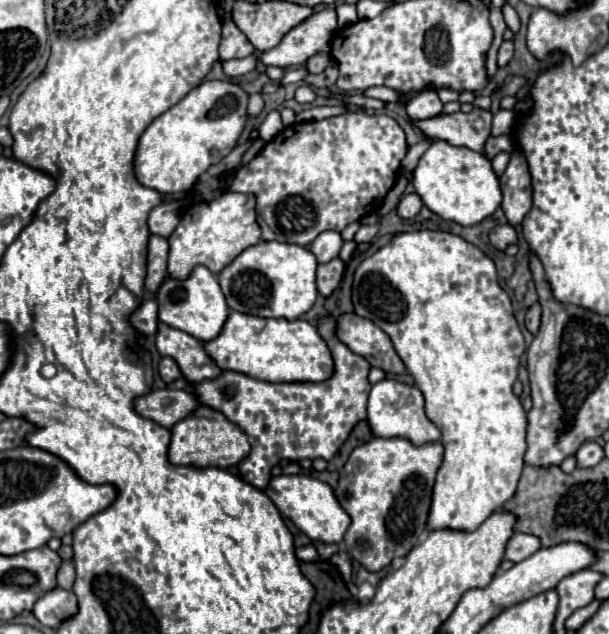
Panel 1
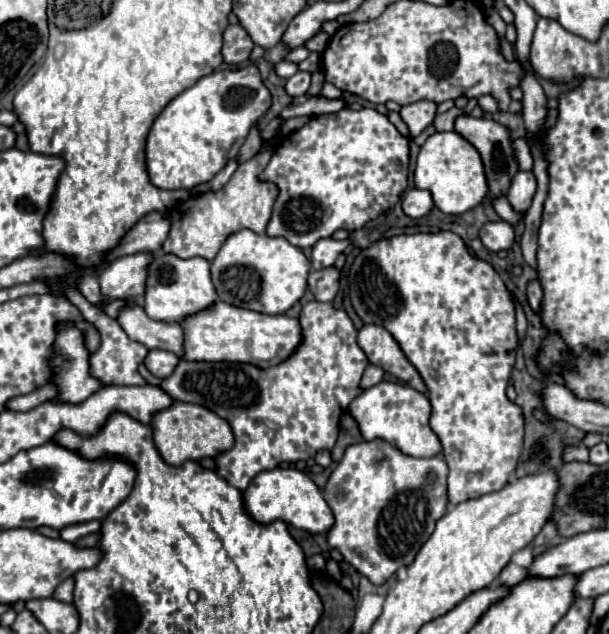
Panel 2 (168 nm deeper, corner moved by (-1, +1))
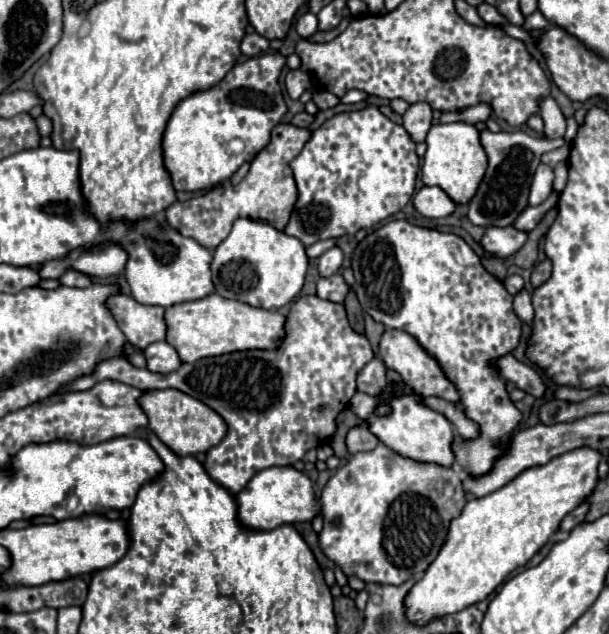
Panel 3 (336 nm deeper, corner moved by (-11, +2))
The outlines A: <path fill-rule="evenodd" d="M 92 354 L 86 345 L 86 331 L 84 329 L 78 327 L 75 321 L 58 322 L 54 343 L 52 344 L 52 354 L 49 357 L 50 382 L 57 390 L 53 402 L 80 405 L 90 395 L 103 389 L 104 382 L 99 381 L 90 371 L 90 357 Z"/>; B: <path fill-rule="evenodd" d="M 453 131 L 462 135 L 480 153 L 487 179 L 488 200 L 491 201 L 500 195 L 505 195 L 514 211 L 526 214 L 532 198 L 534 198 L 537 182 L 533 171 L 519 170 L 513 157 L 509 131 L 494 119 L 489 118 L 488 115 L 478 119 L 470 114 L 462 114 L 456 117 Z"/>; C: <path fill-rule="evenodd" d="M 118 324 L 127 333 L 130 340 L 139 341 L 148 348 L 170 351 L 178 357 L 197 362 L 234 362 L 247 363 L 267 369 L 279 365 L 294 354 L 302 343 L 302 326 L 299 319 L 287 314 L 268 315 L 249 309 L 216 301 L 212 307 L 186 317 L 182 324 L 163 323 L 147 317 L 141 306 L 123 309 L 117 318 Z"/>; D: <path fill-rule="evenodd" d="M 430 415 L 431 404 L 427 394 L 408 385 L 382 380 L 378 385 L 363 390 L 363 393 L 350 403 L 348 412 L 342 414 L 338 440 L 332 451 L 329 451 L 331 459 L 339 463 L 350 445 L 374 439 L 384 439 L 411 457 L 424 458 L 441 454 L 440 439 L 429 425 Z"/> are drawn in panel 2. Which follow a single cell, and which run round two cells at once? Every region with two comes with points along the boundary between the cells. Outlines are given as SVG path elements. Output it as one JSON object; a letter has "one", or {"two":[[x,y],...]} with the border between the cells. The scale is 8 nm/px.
{"A":"one","B":{"two":[[519,170],[509,180],[506,194]]},"C":{"two":[[181,324],[183,328],[184,358]]},"D":{"two":[[348,411],[357,423],[363,439]]}}

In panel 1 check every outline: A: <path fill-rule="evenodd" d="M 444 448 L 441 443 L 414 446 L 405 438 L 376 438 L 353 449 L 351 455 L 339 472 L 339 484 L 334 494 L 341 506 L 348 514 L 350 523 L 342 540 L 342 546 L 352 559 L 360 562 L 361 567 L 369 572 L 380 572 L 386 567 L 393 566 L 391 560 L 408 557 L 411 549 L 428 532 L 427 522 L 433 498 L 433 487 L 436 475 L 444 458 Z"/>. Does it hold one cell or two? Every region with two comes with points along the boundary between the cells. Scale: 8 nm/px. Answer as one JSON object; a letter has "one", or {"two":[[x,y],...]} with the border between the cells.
{"A":"one"}

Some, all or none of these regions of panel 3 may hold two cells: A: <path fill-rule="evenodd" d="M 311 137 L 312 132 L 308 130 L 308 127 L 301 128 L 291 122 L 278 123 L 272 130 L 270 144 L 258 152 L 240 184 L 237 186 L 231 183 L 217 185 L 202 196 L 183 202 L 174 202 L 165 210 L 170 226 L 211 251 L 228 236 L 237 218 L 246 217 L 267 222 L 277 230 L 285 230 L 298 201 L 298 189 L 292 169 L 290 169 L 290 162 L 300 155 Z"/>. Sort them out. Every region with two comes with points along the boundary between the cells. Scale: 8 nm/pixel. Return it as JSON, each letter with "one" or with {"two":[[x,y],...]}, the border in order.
{"A":"one"}

